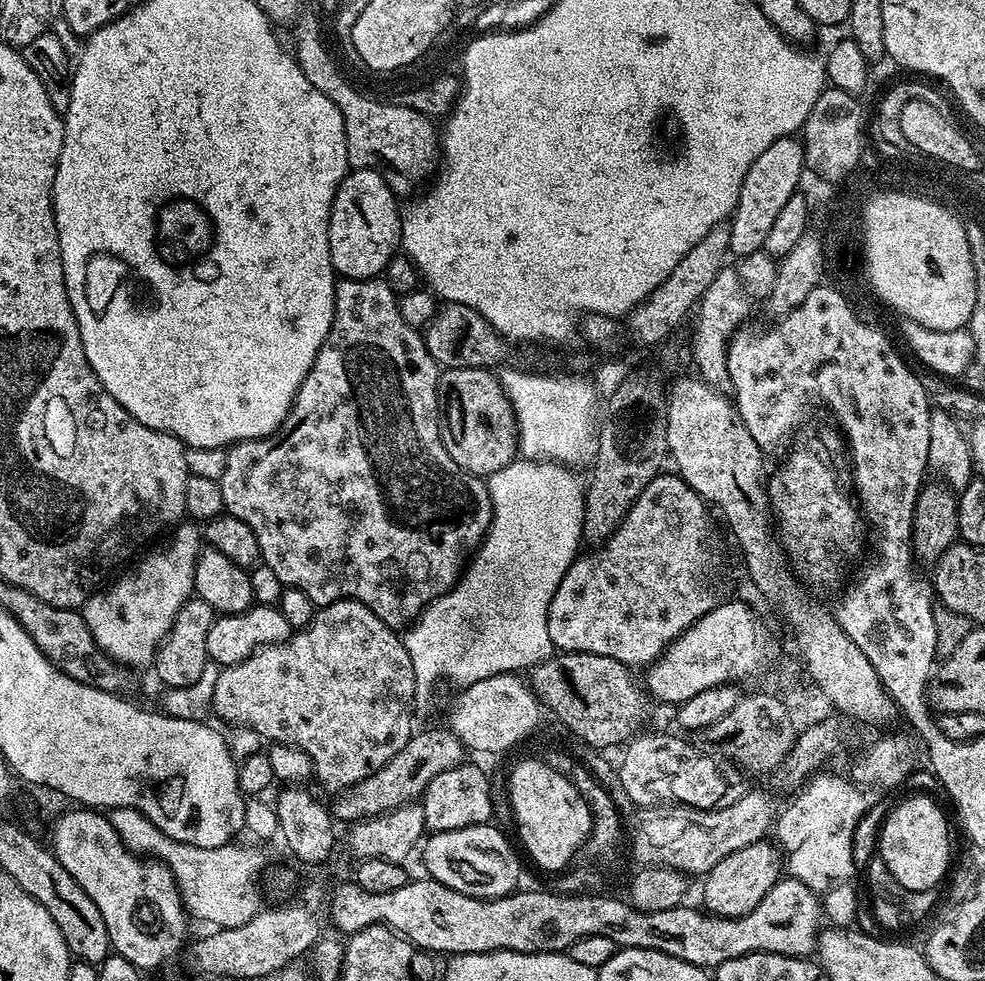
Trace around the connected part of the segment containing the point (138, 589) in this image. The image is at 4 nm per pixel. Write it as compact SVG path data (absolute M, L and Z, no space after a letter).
M181 522L171 529L170 535L163 541L161 548L153 547L148 557L137 568L129 570L125 576L120 576L105 592L93 591L88 601L82 606L82 615L94 642L106 655L111 656L118 664L129 669L144 668L153 663L160 644L166 638L178 610L187 600L193 599L194 570L202 551L202 532L195 523Z

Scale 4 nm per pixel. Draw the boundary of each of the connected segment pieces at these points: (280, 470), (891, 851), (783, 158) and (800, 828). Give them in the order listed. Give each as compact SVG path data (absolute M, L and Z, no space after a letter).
M341 279L336 285L336 309L332 328L322 342L311 370L300 383L296 399L292 402L292 411L274 435L263 436L261 440L242 440L228 448L226 474L222 474L219 480L225 513L234 518L242 518L242 522L246 522L250 530L254 530L263 563L268 564L274 574L278 574L284 585L305 592L313 604L323 606L345 598L357 600L374 610L374 614L378 614L378 618L382 618L382 622L386 622L391 628L403 629L411 625L433 600L445 596L456 587L465 567L464 555L468 548L475 549L488 535L492 526L492 499L487 483L481 477L462 470L462 466L458 466L458 462L454 462L454 458L446 454L442 435L441 371L440 365L424 345L423 335L402 318L397 293L392 291L387 279Z
M912 794L909 800L901 802L889 811L880 830L878 856L883 860L890 874L898 878L906 890L935 889L940 879L949 875L948 855L952 844L948 841L948 820L944 812L928 794Z
M795 135L778 138L746 170L746 178L740 187L740 197L736 203L736 211L730 218L728 233L730 234L729 253L736 258L743 258L761 251L766 242L778 214L790 198L797 195L800 179L806 176L804 162L804 145Z
M813 775L796 792L801 791L793 798L792 805L779 813L774 824L775 839L786 857L787 875L793 880L800 880L817 894L837 882L847 881L851 877L848 875L854 872L852 839L866 807L860 793L863 791L849 779L820 775Z

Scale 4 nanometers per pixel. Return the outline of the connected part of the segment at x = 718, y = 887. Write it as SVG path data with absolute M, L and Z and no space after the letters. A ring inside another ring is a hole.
M767 839L742 846L742 850L734 850L718 866L714 866L703 877L704 904L713 916L745 916L766 898L768 891L775 886L782 876L782 856L775 843L768 844Z

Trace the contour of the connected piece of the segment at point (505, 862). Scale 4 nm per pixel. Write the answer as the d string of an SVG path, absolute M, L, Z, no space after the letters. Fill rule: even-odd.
M491 823L468 825L462 829L450 829L449 832L433 832L423 841L424 868L431 879L442 886L450 886L450 890L465 892L468 896L482 896L492 898L497 896L511 896L517 891L520 880L520 860L512 849L512 844L499 832L492 828Z

